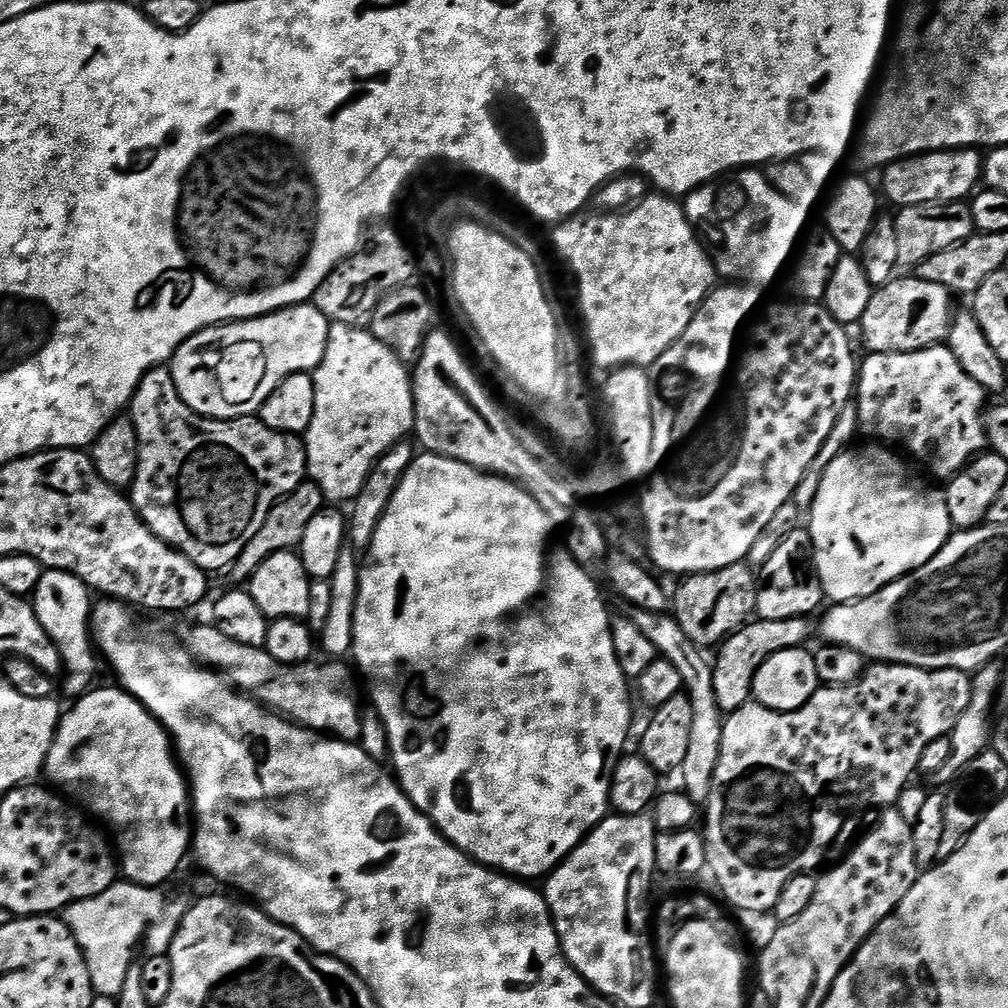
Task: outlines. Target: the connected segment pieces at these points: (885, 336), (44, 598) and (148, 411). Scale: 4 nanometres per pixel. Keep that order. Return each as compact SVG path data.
M915 276L894 278L890 283L875 289L860 320L858 330L870 354L908 353L918 349L937 347L948 336L954 307L952 293L934 282L923 282Z
M50 568L42 574L36 591L30 597L30 603L34 614L38 614L38 622L42 622L42 630L46 630L46 634L50 634L50 642L54 642L54 646L58 646L58 654L64 663L62 681L64 680L65 694L72 696L71 698L83 696L85 692L93 687L94 681L92 679L96 676L96 656L98 660L91 625L92 609L94 607L93 593L84 585L82 578L78 578L66 570Z
M164 366L152 368L142 378L138 390L132 396L130 419L138 430L138 446L140 447L138 470L130 489L130 499L136 507L136 513L142 518L142 522L146 526L150 526L154 535L162 538L162 542L178 549L186 558L190 558L190 562L194 562L194 566L198 566L203 572L209 574L220 572L223 568L224 571L231 569L238 558L238 554L242 554L242 550L246 550L246 542L250 542L254 538L254 534L258 534L258 530L262 530L262 522L266 522L266 514L270 514L272 507L283 496L289 496L298 485L305 483L308 475L306 450L303 439L299 435L270 430L270 426L266 426L256 416L243 416L237 420L211 420L194 410L190 410L190 406L186 406L186 402L182 402L182 398L178 394L178 386L174 386L171 371Z

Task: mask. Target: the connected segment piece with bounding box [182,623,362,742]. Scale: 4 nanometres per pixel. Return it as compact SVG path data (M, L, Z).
M196 624L182 636L184 646L201 665L223 674L239 691L301 728L310 728L345 742L359 741L362 711L356 697L356 684L352 681L353 669L348 669L347 663L283 664L270 658L265 648L242 646L242 642L226 638L220 628L208 624Z

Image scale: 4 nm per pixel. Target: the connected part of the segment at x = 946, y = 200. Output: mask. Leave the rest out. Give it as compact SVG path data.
M955 148L941 152L923 152L920 156L903 156L900 160L887 164L882 170L882 196L885 201L888 199L890 203L896 204L897 209L927 204L958 204L967 201L981 187L983 174L984 156L974 148Z

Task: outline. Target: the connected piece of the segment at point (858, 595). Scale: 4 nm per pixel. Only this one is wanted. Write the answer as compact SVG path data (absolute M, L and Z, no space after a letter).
M884 446L872 447L876 448L849 450L830 462L810 509L812 517L806 520L816 551L820 584L825 597L838 604L866 598L890 582L926 566L954 531L943 491L920 484L919 478L912 476L911 470L894 453L887 452L892 450Z

